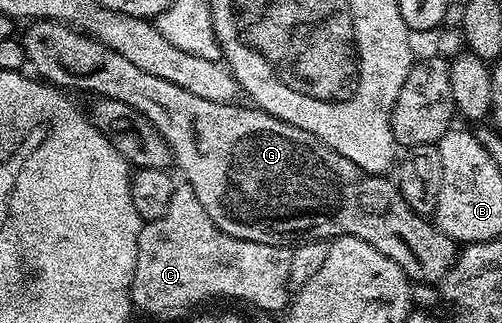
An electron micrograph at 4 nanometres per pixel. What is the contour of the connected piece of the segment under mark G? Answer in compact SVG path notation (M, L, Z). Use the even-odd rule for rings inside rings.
M33 20L30 25L25 36L20 37L26 65L30 69L33 67L32 71L54 88L70 93L94 92L94 97L115 98L139 110L139 114L148 118L155 130L163 134L167 146L173 151L175 168L185 175L182 176L184 183L195 190L195 198L199 198L203 210L211 214L211 222L215 222L219 230L235 238L282 246L307 240L331 241L338 236L359 238L375 246L379 254L387 254L387 258L391 258L391 262L395 262L405 277L417 286L436 285L456 262L458 241L440 232L432 219L416 213L404 201L398 185L392 179L388 180L388 175L364 172L351 162L351 158L343 158L343 154L331 150L331 146L307 134L307 130L299 130L256 106L244 108L241 102L207 102L207 98L199 98L199 94L191 94L183 90L183 86L175 86L175 82L155 78L155 74L139 70L135 62L127 62L123 54L100 44L76 27L59 20Z

